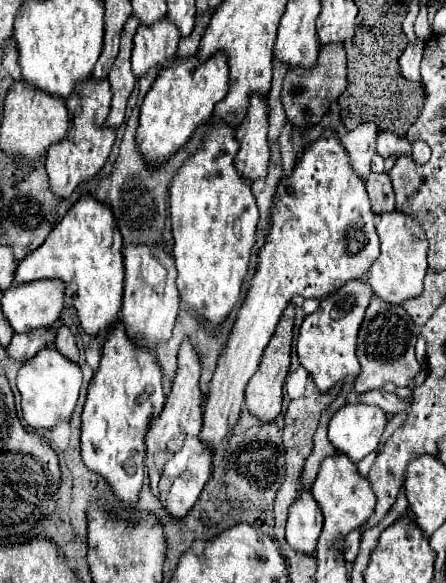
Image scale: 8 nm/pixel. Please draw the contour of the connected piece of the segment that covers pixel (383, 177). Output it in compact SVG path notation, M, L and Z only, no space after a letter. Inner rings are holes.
M371 173L365 181L365 187L367 187L371 209L375 215L383 215L395 209L395 195L387 173Z

